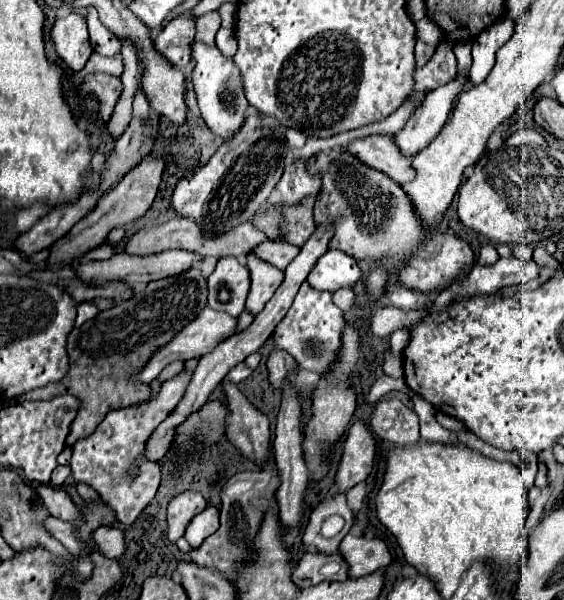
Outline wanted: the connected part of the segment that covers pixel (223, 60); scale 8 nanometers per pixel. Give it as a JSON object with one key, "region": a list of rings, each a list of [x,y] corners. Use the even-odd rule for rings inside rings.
{"region":[[[196,39],[192,41],[192,61],[192,87],[200,109],[200,117],[214,135],[228,141],[240,131],[240,125],[244,123],[248,109],[248,101],[244,97],[244,87],[240,81],[240,71],[236,69],[234,61],[230,57],[224,57],[216,45],[206,45]]]}

